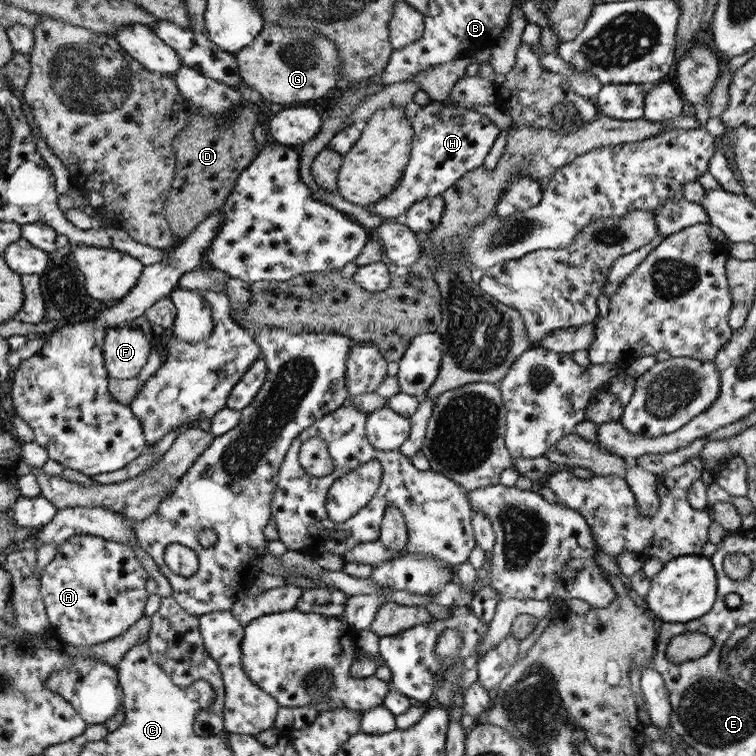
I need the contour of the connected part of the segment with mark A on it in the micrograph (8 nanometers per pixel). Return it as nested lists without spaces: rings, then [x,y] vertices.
[[[81,534],[70,537],[66,542],[57,546],[55,558],[46,566],[40,578],[41,594],[45,600],[45,606],[47,607],[49,616],[48,630],[51,635],[60,637],[62,642],[68,642],[70,646],[88,648],[88,646],[101,645],[102,642],[110,641],[112,638],[120,637],[122,634],[128,632],[128,630],[144,616],[144,604],[146,604],[146,600],[148,600],[148,592],[146,592],[146,580],[148,580],[147,571],[138,563],[133,549],[128,548],[128,545],[124,546],[124,544],[120,544],[118,541],[111,539],[104,540],[104,538],[98,535],[91,534]]]

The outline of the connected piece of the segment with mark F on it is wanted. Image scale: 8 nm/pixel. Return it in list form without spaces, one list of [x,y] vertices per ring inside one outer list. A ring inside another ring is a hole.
[[[128,326],[110,329],[104,346],[105,366],[109,378],[131,379],[142,370],[150,354],[144,333]]]

